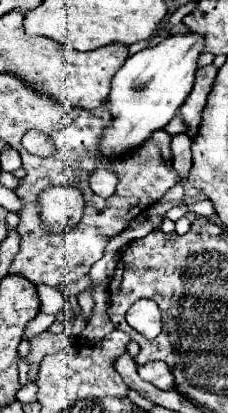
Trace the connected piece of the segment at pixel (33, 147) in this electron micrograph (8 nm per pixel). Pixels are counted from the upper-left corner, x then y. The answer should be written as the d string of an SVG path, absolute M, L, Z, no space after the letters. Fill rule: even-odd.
M29 130L25 136L23 136L23 148L35 156L43 156L43 158L49 158L55 154L55 146L47 140L47 136L43 136L43 132L37 132L37 130Z

